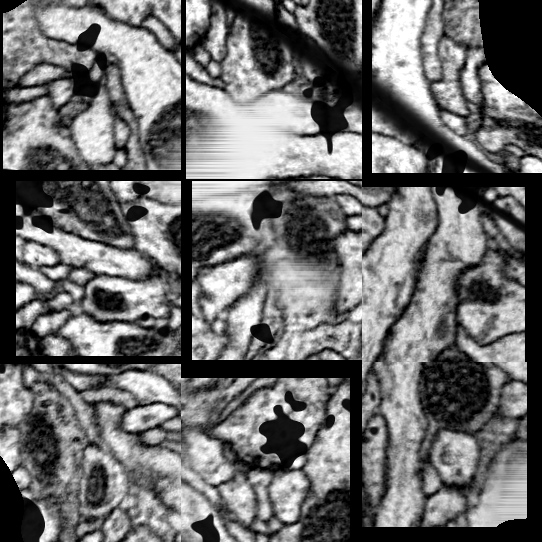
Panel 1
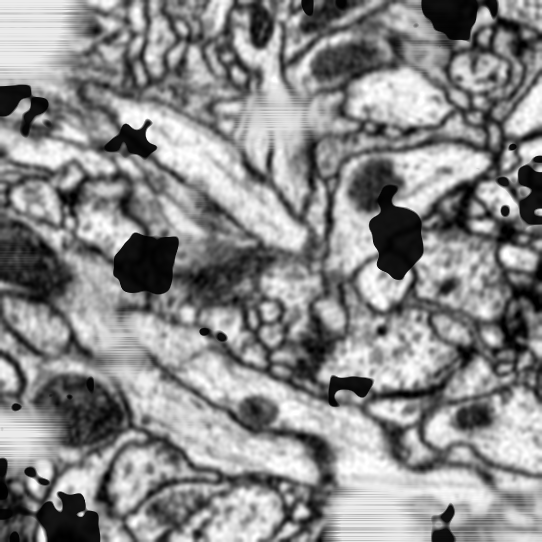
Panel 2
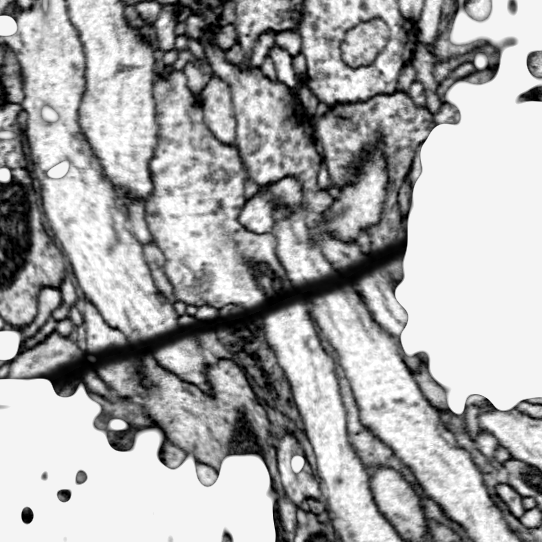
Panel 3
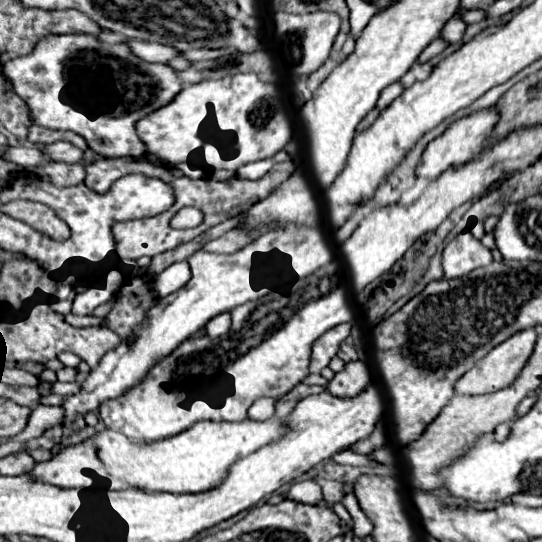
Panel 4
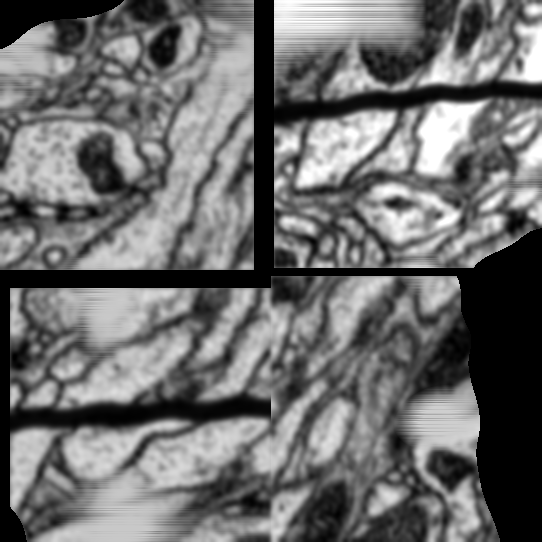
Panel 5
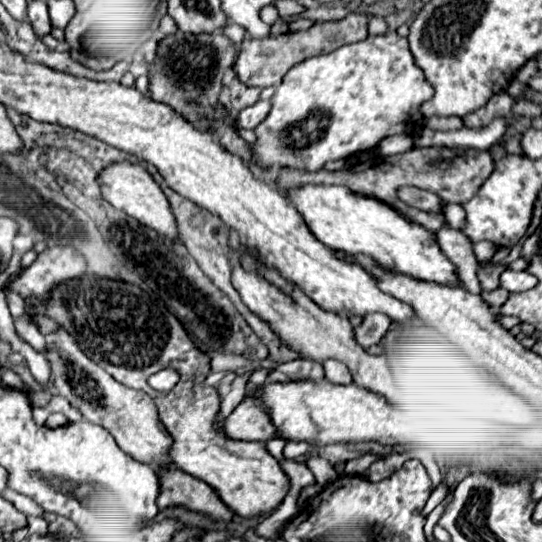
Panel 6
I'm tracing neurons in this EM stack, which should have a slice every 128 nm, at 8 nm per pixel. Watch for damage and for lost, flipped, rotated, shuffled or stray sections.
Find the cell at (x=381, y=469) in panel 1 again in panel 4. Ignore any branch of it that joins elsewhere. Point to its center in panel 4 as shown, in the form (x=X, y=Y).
(x=501, y=366)

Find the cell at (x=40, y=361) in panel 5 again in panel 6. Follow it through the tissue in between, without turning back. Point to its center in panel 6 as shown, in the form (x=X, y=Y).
(x=489, y=274)

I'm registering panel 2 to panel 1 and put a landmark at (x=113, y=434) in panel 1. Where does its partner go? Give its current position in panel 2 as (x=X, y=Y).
(x=149, y=44)

